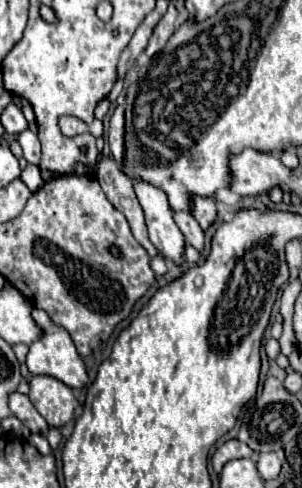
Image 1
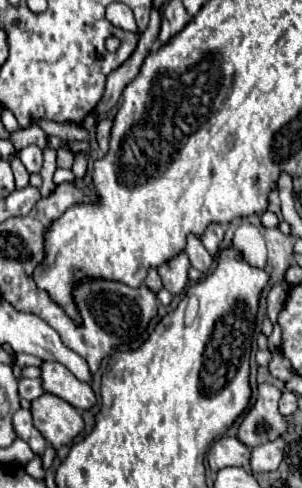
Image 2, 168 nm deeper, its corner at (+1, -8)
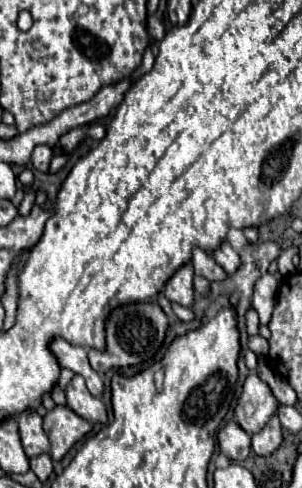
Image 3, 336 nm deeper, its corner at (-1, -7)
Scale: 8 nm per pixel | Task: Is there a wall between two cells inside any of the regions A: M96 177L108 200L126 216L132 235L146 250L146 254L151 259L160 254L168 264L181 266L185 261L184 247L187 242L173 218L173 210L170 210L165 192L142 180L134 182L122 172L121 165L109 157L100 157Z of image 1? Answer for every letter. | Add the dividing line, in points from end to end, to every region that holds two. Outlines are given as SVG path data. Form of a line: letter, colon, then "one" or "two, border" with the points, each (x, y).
A: two, border (134, 182), (132, 184), (133, 190), (142, 211), (146, 227), (146, 237), (158, 253)

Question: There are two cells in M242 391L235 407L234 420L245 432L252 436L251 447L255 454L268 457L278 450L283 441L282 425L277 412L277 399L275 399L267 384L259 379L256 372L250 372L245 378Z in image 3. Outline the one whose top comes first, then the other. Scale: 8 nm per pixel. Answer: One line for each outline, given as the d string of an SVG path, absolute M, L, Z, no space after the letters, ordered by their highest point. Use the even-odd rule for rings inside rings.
M250 372L245 378L242 391L235 407L234 420L248 434L259 433L278 410L277 399L256 372Z
M276 411L259 433L251 435L252 450L256 455L263 457L274 454L283 441L282 432L282 425Z

